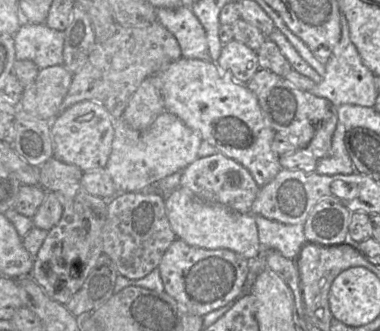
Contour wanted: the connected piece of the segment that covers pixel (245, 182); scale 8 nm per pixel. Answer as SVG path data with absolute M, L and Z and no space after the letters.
M222 153L197 158L187 165L182 170L180 186L188 188L201 200L218 203L243 214L252 213L252 204L259 191L250 172Z

